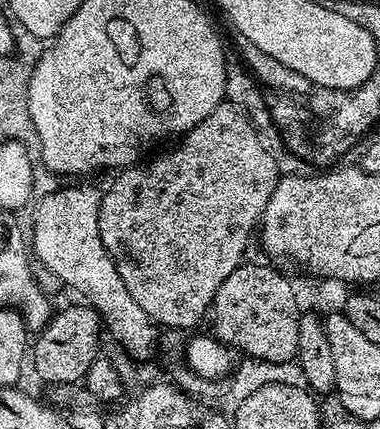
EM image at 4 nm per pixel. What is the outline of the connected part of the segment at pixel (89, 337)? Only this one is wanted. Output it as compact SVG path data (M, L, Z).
M79 304L57 309L48 323L35 335L30 346L30 366L44 382L54 382L58 386L68 386L71 382L83 383L90 364L101 353L100 334L102 319L93 306Z

